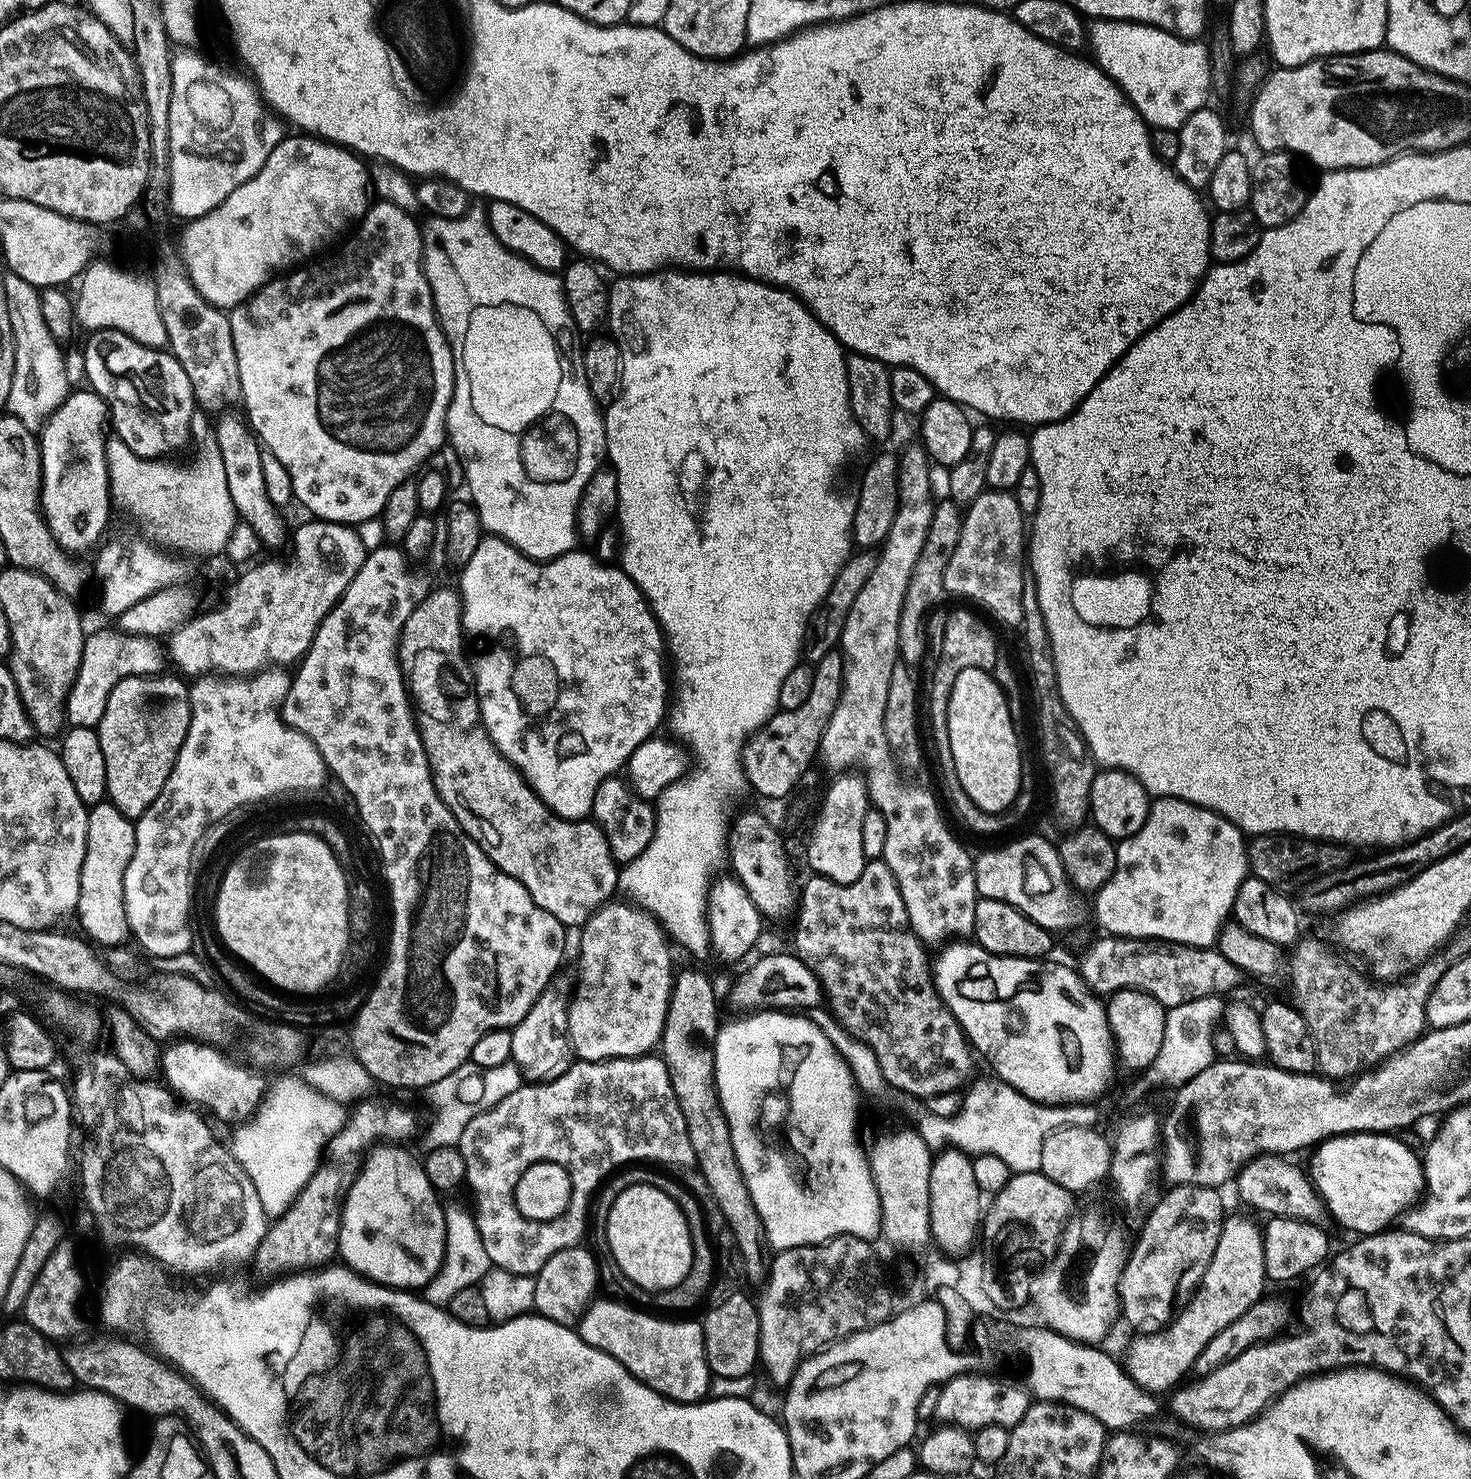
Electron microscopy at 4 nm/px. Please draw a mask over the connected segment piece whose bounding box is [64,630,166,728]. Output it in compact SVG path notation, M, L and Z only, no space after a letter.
M119 630L85 635L80 669L64 703L64 718L74 728L96 728L106 710L106 698L120 680L131 676L154 676L166 664L166 656L151 636L130 636Z

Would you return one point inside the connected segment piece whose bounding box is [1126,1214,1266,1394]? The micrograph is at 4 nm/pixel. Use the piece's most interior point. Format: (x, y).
(1234, 1281)

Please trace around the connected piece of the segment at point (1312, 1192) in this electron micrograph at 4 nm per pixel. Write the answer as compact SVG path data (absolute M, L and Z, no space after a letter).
M1263 1154L1255 1156L1240 1169L1234 1187L1244 1204L1265 1212L1265 1217L1285 1216L1295 1220L1305 1220L1311 1224L1323 1225L1326 1220L1324 1201L1316 1193L1316 1188L1311 1184L1309 1175L1300 1170L1296 1164L1291 1164L1291 1159L1280 1154Z

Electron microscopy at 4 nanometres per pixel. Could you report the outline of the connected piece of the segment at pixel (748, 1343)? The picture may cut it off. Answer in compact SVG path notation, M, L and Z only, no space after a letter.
M738 1291L725 1300L713 1303L713 1308L702 1316L704 1325L704 1345L706 1346L706 1362L708 1371L713 1377L742 1378L751 1376L757 1371L760 1358L760 1310L755 1299L744 1296L743 1291Z

